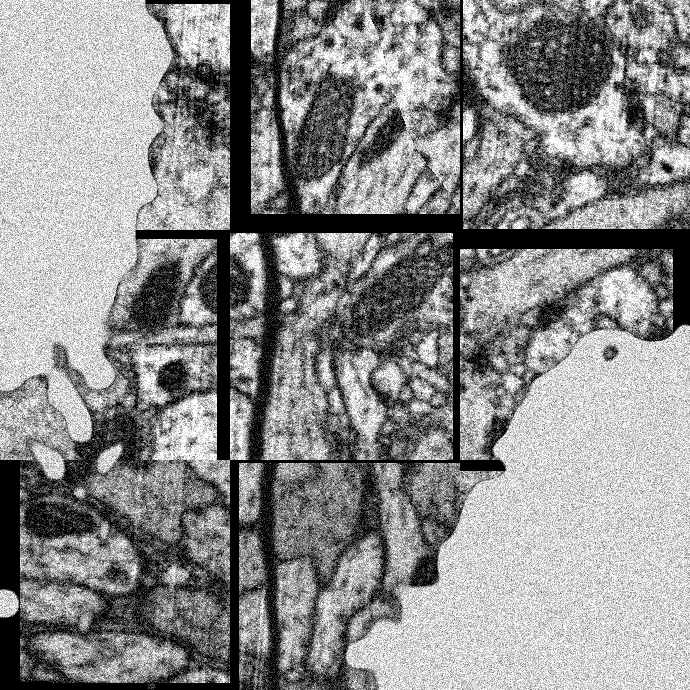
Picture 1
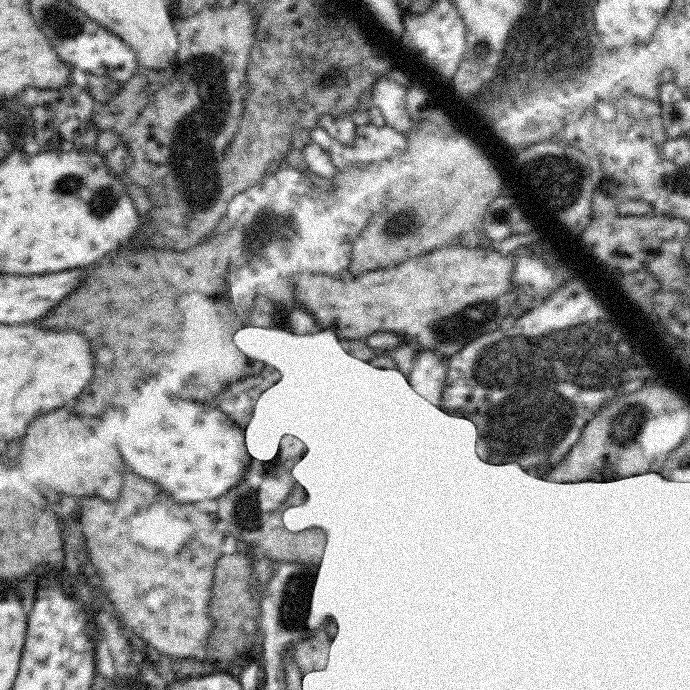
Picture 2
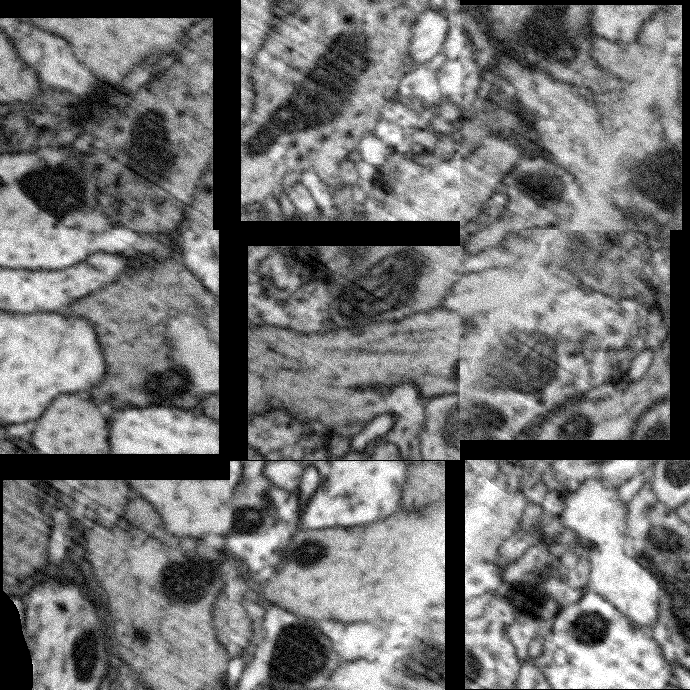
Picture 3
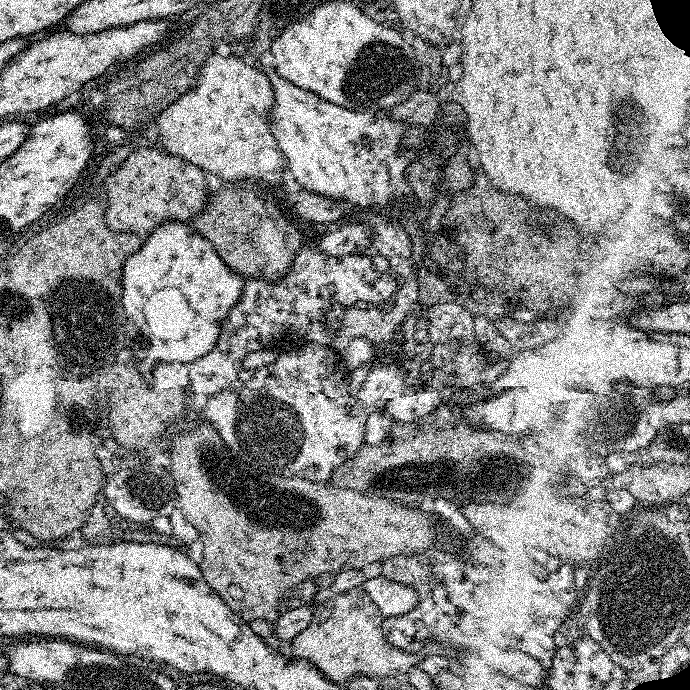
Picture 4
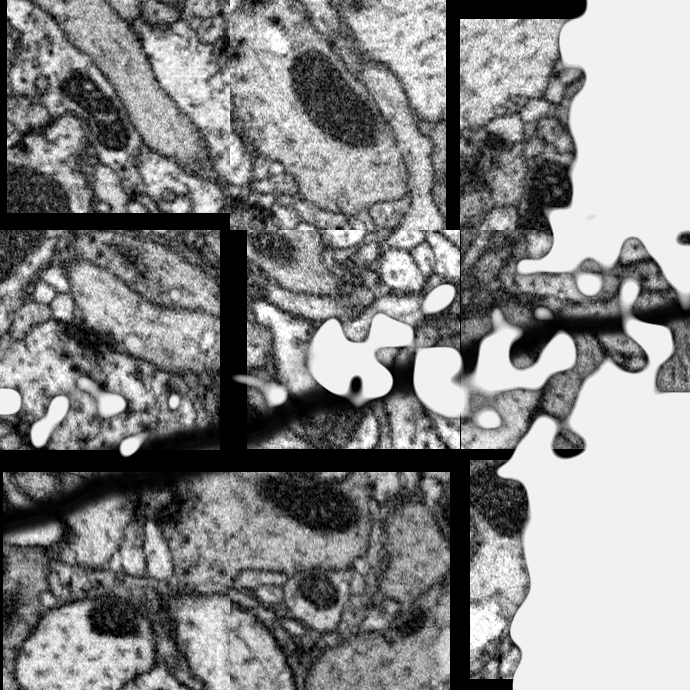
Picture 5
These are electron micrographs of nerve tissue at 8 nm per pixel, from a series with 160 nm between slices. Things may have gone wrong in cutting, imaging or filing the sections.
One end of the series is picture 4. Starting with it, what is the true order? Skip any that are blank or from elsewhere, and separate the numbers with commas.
4, 5, 1, 3, 2

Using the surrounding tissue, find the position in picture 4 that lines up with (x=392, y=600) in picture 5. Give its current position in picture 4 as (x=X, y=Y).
(x=104, y=429)

